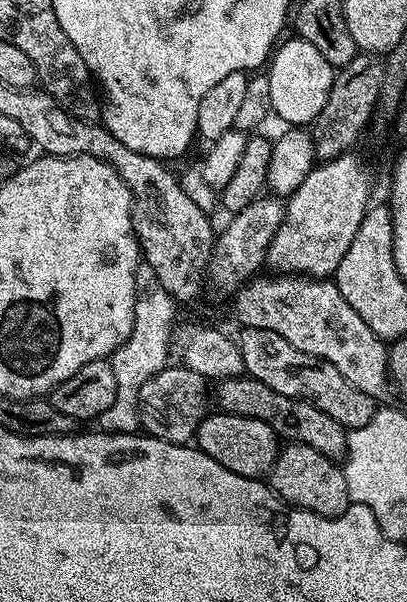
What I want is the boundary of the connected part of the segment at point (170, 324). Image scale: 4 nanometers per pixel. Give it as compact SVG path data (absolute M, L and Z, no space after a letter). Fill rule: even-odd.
M154 288L153 291L138 297L135 306L135 319L132 322L132 332L128 336L127 342L119 350L113 352L109 358L112 370L115 375L116 382L116 396L115 402L111 407L98 416L97 424L102 431L117 432L117 433L136 433L140 429L140 416L138 414L138 398L139 391L143 388L145 382L150 381L151 378L168 365L169 360L167 356L171 354L172 333L175 328L175 307L177 302L169 292L160 288Z

